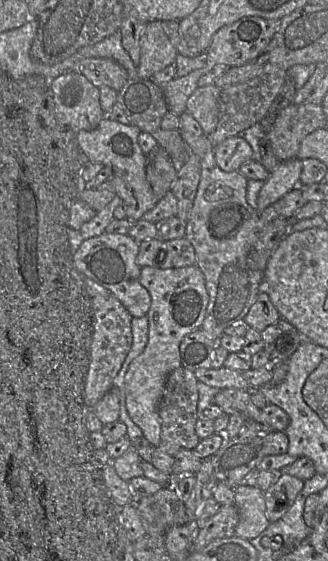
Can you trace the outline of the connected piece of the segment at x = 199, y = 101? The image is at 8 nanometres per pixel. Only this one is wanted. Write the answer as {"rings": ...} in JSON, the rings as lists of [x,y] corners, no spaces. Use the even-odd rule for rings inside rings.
{"rings":[[[215,84],[198,87],[186,104],[186,111],[200,124],[206,135],[217,126],[220,91]]]}

